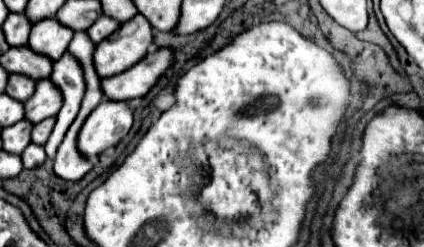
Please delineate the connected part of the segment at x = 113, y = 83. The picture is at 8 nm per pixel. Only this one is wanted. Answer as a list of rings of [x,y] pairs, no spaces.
[[[172,47],[154,49],[132,69],[126,69],[116,77],[104,77],[102,91],[108,99],[114,99],[114,101],[144,97],[156,85],[156,81],[172,67],[172,63],[174,63]]]

